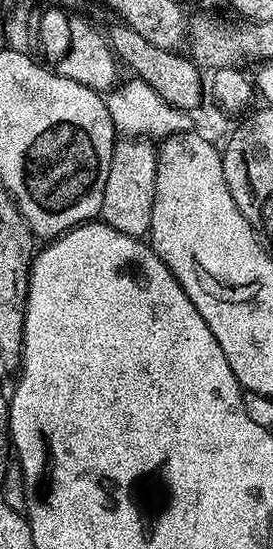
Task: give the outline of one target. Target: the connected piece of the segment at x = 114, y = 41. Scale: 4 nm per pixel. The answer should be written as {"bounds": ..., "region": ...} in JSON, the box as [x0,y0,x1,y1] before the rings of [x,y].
{"bounds":[107,22,203,110],"region":[[[116,22],[107,31],[109,46],[113,50],[113,55],[117,57],[122,65],[130,68],[132,75],[138,80],[147,82],[159,98],[163,98],[167,103],[182,110],[194,110],[201,106],[203,101],[203,72],[192,59],[186,58],[176,51],[159,48],[147,42],[143,34],[128,28],[124,22]]]}

